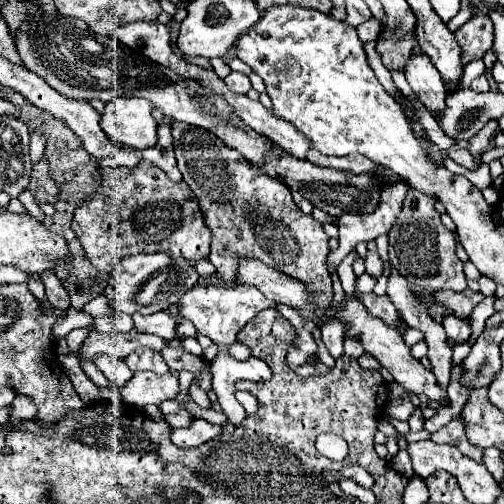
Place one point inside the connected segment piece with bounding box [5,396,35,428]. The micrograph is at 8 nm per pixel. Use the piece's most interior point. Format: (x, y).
(20, 409)

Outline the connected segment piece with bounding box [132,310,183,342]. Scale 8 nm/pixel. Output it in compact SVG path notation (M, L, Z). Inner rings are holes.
M167 310L165 312L157 312L151 316L143 316L141 314L133 314L132 319L134 328L139 332L149 332L149 334L161 334L161 338L165 342L169 340L183 340L183 336L177 334L177 326L179 326L179 318L171 316Z

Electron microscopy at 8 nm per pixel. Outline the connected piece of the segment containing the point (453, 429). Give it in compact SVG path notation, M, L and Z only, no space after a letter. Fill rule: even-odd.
M455 416L451 422L449 422L449 426L443 426L443 428L439 428L437 432L433 432L431 434L431 440L433 442L437 442L437 444L451 444L451 446L455 446L455 448L459 448L465 456L469 456L471 460L475 460L475 462L483 462L483 450L481 448L477 448L477 446L473 446L469 440L467 440L467 436L465 436L465 422L463 422L463 418L461 416Z

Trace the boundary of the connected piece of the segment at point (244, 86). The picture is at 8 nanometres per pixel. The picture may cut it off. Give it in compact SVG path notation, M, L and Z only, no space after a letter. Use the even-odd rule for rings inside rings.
M231 72L227 78L225 78L225 84L227 88L233 92L233 94L247 94L251 90L251 82L245 74L241 72Z

